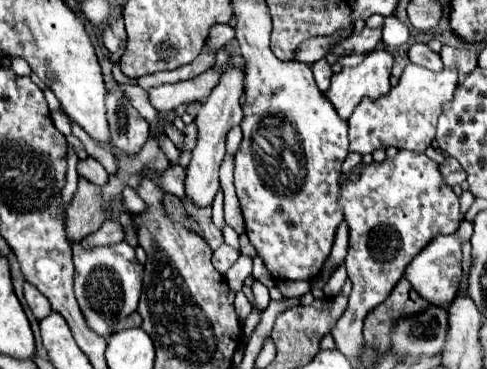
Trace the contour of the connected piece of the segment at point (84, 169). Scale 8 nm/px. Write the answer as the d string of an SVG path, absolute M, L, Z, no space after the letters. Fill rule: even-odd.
M91 156L87 160L79 160L77 172L79 172L79 176L87 178L89 182L93 182L97 186L103 186L107 182L107 178L109 178L109 174L105 172L105 168L95 158L91 158Z

